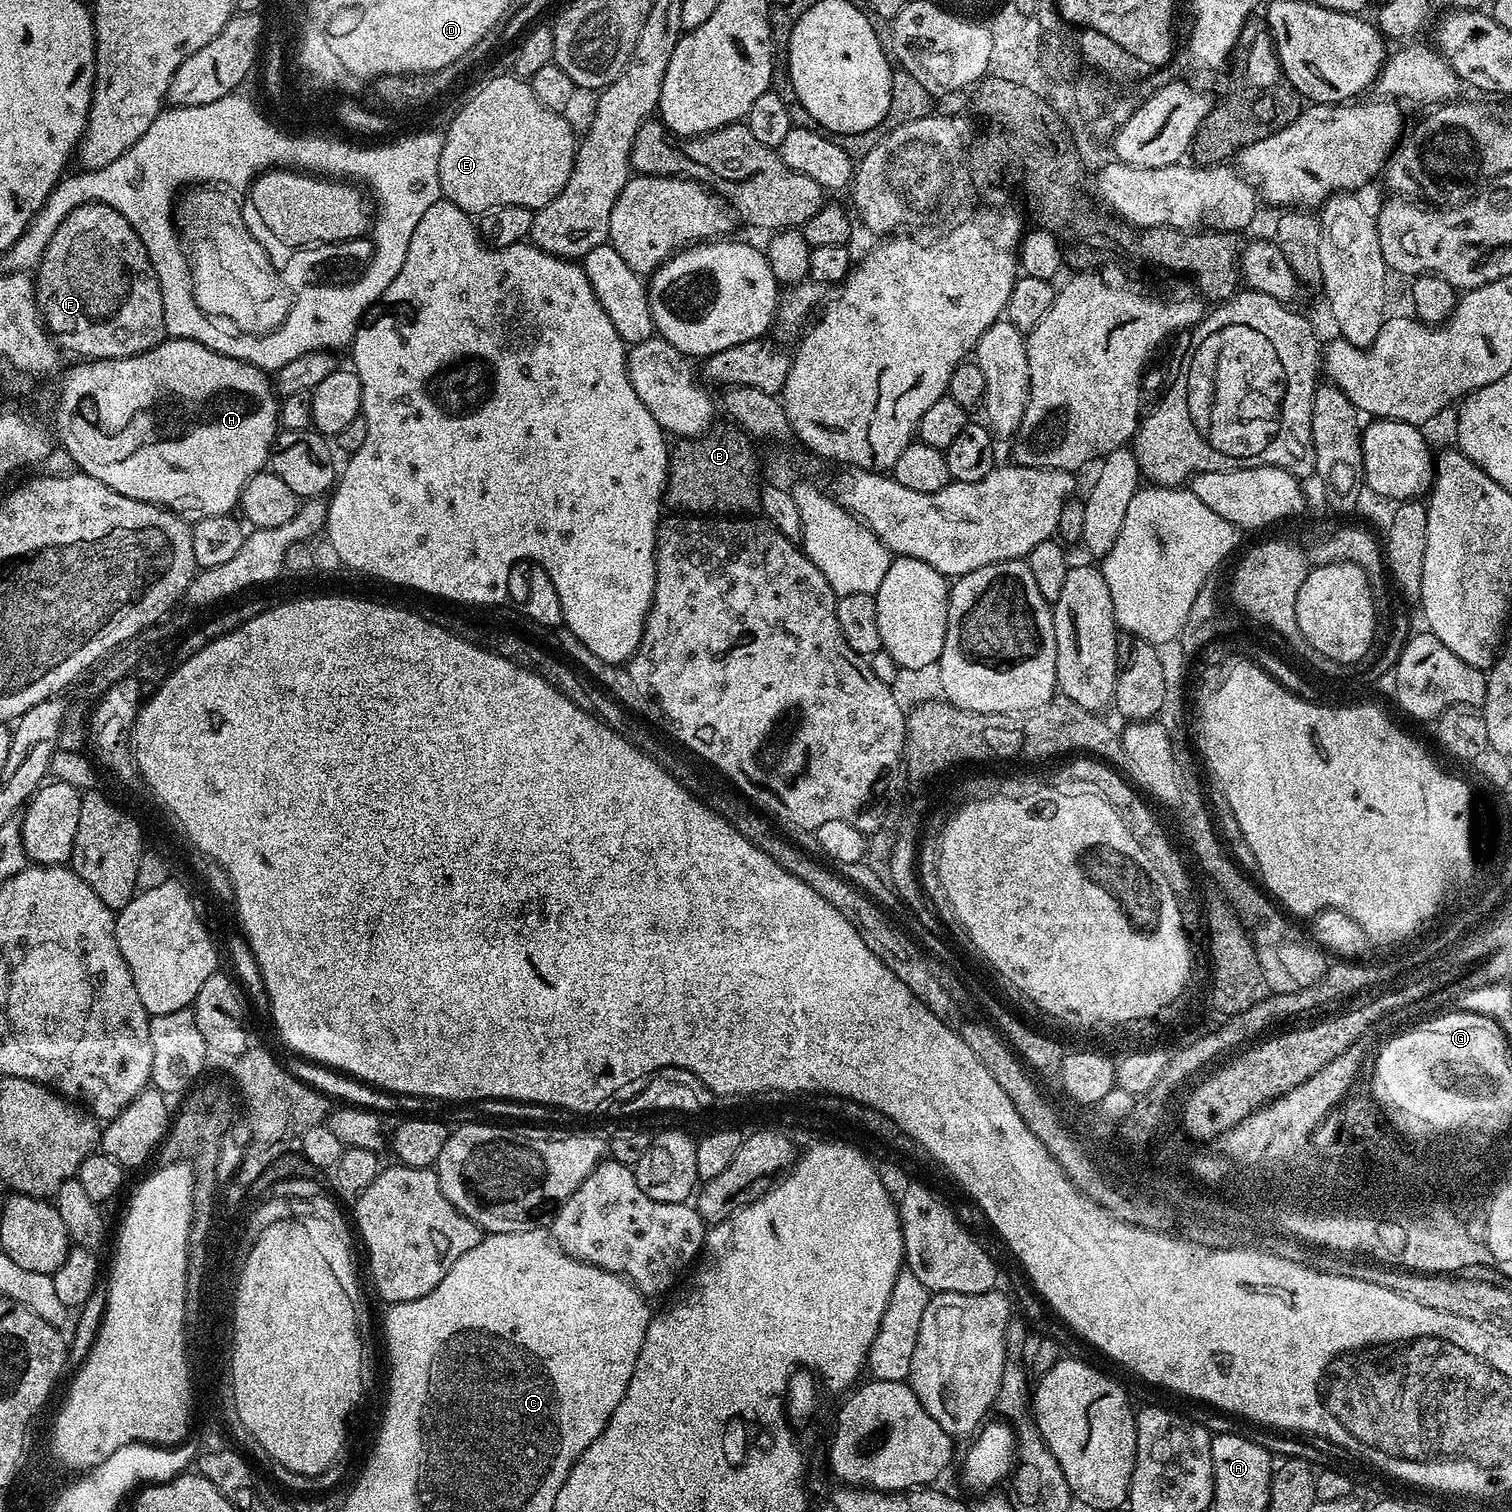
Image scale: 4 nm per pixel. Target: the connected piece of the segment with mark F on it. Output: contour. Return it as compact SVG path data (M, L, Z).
M79 204L66 214L58 230L54 230L48 240L44 257L34 273L34 283L36 305L49 336L65 353L73 352L76 358L130 358L134 354L149 352L166 338L162 290L159 289L158 274L151 264L150 254L130 222L108 205Z

